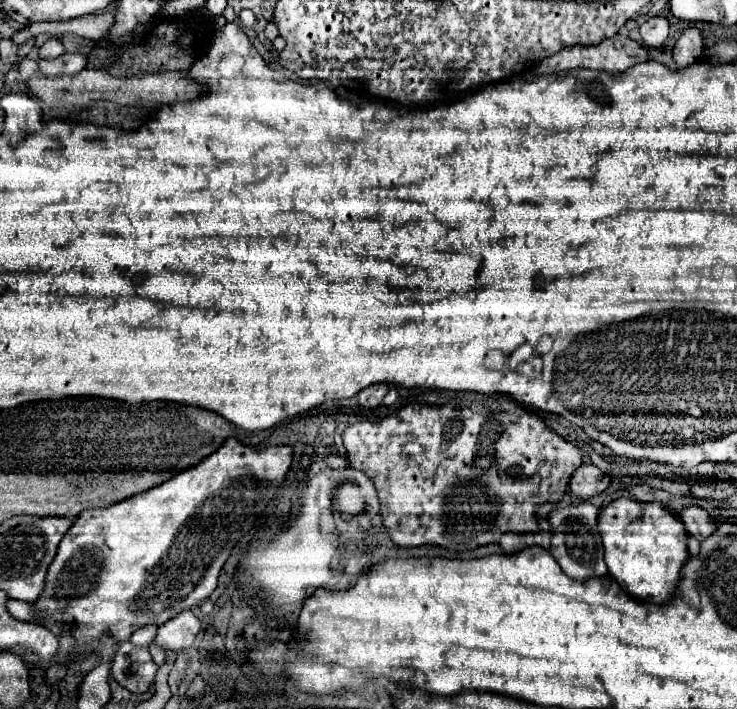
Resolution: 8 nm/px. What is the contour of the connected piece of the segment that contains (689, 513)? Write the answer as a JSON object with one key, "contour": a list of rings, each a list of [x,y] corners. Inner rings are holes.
{"contour":[[[687,505],[687,507],[683,507],[683,511],[679,513],[679,517],[681,517],[685,529],[687,529],[691,535],[695,535],[697,539],[703,539],[703,537],[711,535],[711,531],[717,529],[715,521],[713,521],[713,519],[709,517],[709,513],[707,513],[703,507],[699,507],[699,505]]]}

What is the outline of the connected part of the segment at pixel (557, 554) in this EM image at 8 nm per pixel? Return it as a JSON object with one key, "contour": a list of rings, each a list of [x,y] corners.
{"contour":[[[589,503],[589,519],[583,517],[571,517],[571,521],[561,523],[559,529],[551,531],[551,555],[557,559],[557,563],[561,565],[561,569],[573,577],[573,579],[587,579],[587,577],[601,577],[607,573],[607,565],[603,561],[603,553],[601,553],[601,537],[597,533],[597,513],[599,507]]]}

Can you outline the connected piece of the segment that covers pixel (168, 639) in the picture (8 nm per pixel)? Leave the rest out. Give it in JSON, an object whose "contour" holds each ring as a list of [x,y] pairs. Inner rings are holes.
{"contour":[[[193,611],[179,613],[179,617],[173,617],[159,627],[155,643],[161,645],[163,649],[181,651],[189,647],[201,631],[203,631],[203,623]]]}

